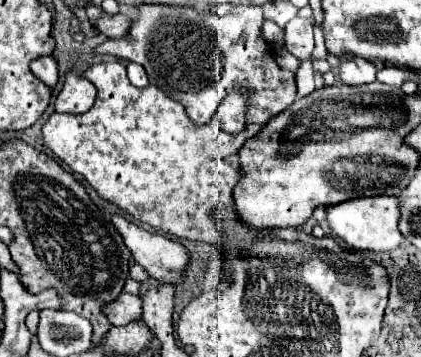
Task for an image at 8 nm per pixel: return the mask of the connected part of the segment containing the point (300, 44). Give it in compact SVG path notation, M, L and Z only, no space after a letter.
M293 18L284 33L285 48L299 60L309 60L313 52L313 18Z

